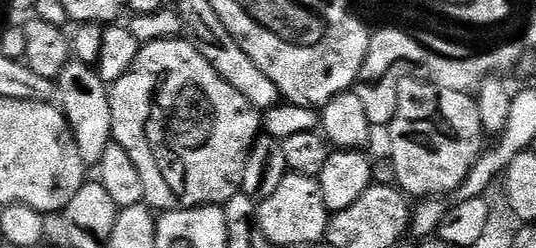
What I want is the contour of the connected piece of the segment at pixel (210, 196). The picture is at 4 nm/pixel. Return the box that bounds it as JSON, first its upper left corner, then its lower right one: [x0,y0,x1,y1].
[109,37,262,213]

